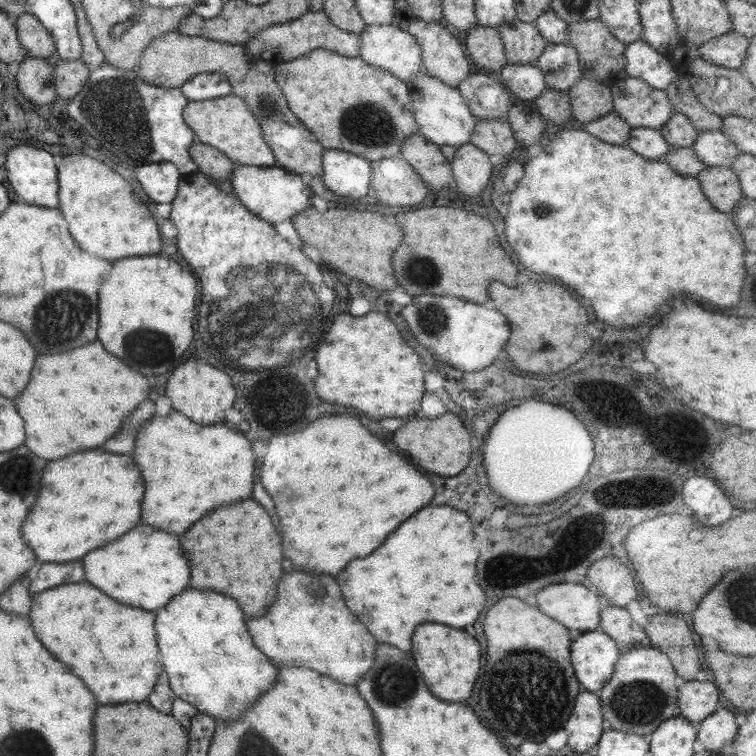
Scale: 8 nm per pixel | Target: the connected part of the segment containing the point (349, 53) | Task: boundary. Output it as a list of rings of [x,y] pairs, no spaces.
[[[309,10],[309,12],[302,14],[295,20],[259,30],[243,46],[251,57],[267,60],[266,62],[270,66],[275,67],[279,63],[289,62],[315,49],[335,51],[335,53],[347,58],[359,57],[360,35],[333,26],[322,10]]]

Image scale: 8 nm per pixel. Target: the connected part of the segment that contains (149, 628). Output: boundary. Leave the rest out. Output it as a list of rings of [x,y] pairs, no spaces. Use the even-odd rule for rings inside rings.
[[[67,584],[33,594],[29,612],[35,638],[53,654],[55,660],[67,664],[71,674],[83,680],[83,684],[87,686],[87,690],[91,690],[99,704],[141,702],[151,694],[157,674],[162,672],[162,664],[157,660],[160,655],[153,630],[154,617],[154,613],[117,604],[89,584]]]

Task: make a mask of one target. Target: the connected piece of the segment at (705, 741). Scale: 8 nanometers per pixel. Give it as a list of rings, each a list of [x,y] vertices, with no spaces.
[[[718,707],[716,712],[696,724],[696,740],[701,742],[705,750],[719,751],[729,746],[738,727],[733,718],[731,712]]]

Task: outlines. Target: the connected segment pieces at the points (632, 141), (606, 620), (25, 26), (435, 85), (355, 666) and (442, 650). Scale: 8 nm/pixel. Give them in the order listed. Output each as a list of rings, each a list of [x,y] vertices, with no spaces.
[[[632,128],[628,140],[627,148],[652,161],[661,160],[668,149],[661,133],[650,128]]]
[[[609,604],[601,607],[598,630],[607,634],[620,647],[640,648],[650,646],[643,627],[636,624],[624,608]]]
[[[29,12],[19,15],[13,23],[18,41],[27,56],[47,60],[56,51],[48,30]]]
[[[425,71],[415,73],[405,83],[411,95],[412,110],[421,136],[439,147],[443,144],[458,147],[469,142],[477,118],[469,112],[457,88],[445,85]]]
[[[303,572],[283,574],[277,584],[277,600],[271,604],[265,616],[247,622],[247,632],[251,635],[252,642],[255,642],[254,646],[271,660],[275,668],[279,666],[307,668],[347,686],[355,687],[355,682],[359,682],[359,678],[371,667],[375,653],[373,636],[367,634],[365,626],[359,624],[355,616],[345,608],[341,592],[331,576],[315,576],[315,574],[309,576]]]
[[[421,624],[411,636],[411,656],[423,676],[429,692],[445,702],[463,702],[469,698],[479,674],[479,644],[473,636],[439,624]]]

